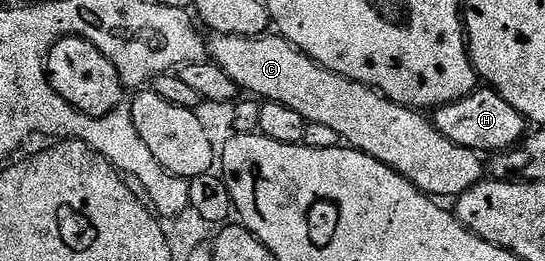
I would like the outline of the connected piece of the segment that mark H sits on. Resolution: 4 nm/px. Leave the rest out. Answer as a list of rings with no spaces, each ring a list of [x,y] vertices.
[[[476,89],[466,99],[447,103],[434,112],[435,128],[449,141],[480,153],[503,153],[516,146],[524,138],[525,120],[509,101],[505,101],[490,89]]]

